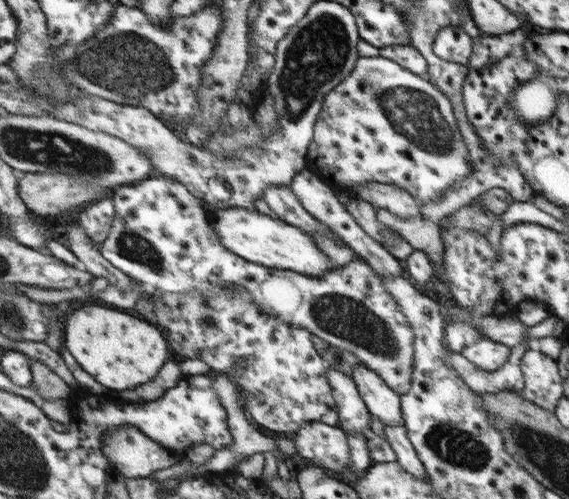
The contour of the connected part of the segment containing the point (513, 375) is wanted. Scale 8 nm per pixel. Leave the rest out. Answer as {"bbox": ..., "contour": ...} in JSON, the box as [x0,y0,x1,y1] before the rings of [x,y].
{"bbox":[444,343,527,395],"contour":[[[526,343],[514,345],[511,355],[499,369],[483,371],[469,363],[460,352],[451,352],[444,357],[444,364],[456,371],[469,390],[476,394],[509,392],[521,395],[523,376],[518,366],[520,357],[527,349]]]}

